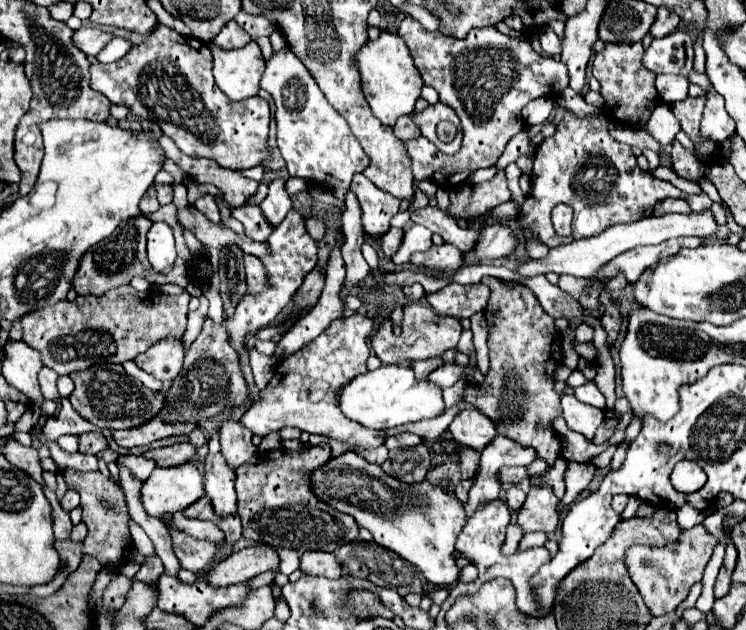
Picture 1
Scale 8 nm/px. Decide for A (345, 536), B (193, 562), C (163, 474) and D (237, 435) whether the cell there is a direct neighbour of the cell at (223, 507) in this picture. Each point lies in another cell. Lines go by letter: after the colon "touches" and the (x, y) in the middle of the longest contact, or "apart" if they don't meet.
A: touches (235, 491)
B: apart
C: touches (203, 486)
D: touches (226, 460)

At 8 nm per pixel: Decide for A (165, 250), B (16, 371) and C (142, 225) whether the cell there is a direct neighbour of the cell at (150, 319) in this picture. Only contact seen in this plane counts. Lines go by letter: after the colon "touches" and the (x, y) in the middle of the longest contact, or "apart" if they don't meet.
A: apart
B: touches (35, 350)
C: touches (104, 292)

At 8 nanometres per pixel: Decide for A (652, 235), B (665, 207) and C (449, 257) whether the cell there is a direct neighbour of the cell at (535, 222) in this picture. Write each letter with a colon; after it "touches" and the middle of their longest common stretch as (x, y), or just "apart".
A: touches (609, 227)
B: touches (665, 199)
C: apart

